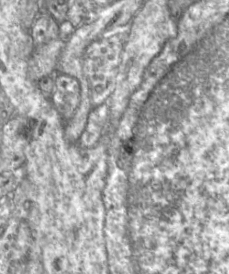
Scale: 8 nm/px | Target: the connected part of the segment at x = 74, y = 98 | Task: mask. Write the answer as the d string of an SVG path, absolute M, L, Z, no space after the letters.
M55 74L55 89L50 100L65 121L73 117L80 103L80 94L80 83L76 78Z

